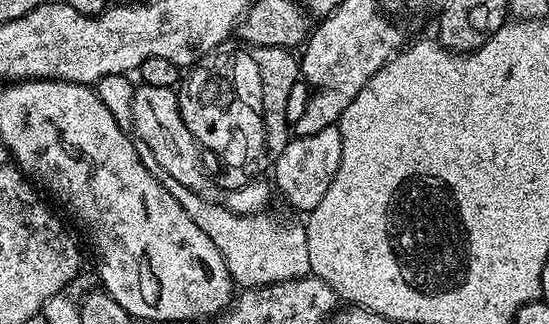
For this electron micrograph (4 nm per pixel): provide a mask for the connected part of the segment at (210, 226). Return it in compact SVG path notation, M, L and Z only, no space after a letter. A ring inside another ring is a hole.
M163 176L161 183L182 205L186 213L190 214L191 220L211 237L218 251L222 253L227 268L230 269L232 280L237 286L261 287L266 284L276 284L278 281L307 278L311 274L308 235L305 228L284 225L265 212L257 215L234 214L223 204L204 199L205 196L201 192L187 189L168 176Z

